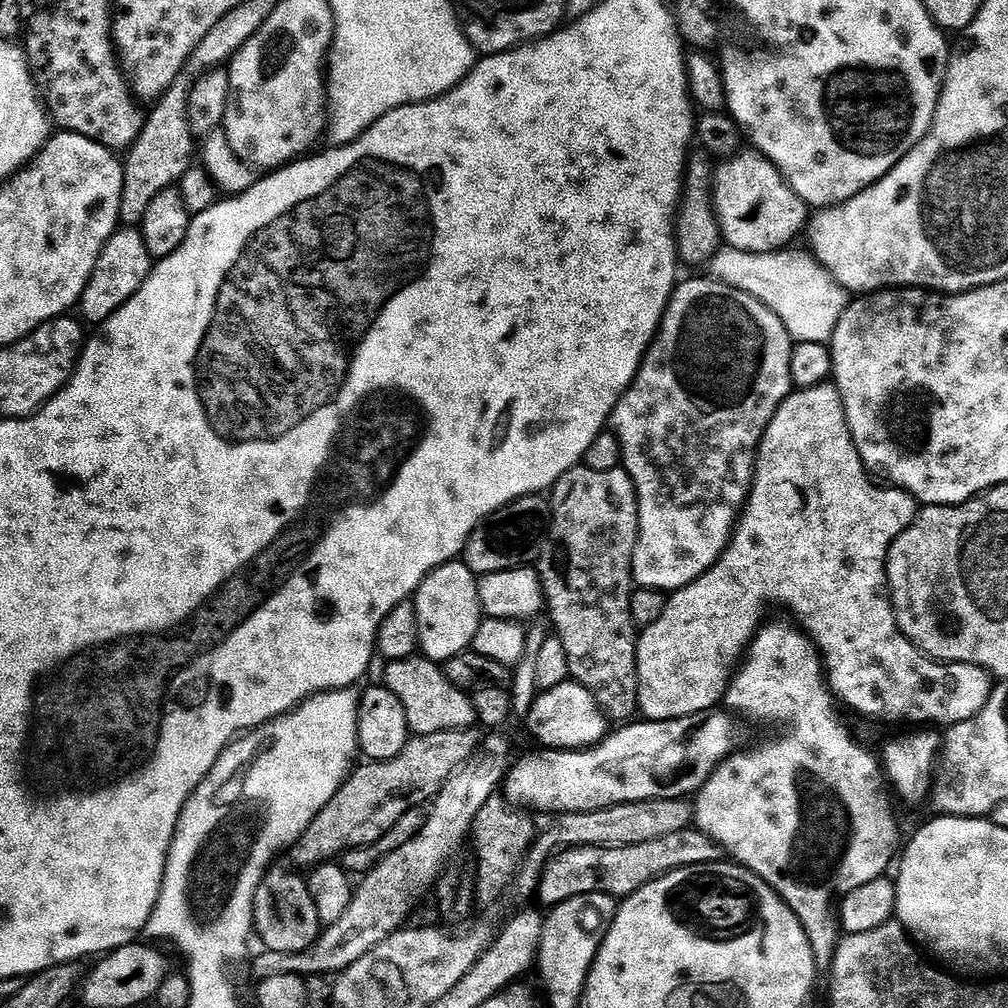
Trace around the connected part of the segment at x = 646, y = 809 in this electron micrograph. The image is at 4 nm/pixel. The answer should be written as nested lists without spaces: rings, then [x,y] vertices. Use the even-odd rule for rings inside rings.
[[[657,799],[644,800],[635,804],[614,805],[612,808],[600,809],[590,813],[561,813],[554,826],[544,831],[533,841],[532,847],[524,856],[520,869],[514,881],[514,890],[522,896],[532,895],[539,889],[540,876],[545,866],[552,857],[567,848],[585,848],[586,846],[623,846],[625,844],[637,844],[638,842],[654,842],[654,838],[666,838],[666,834],[678,834],[678,830],[686,830],[694,820],[694,812],[687,799]]]

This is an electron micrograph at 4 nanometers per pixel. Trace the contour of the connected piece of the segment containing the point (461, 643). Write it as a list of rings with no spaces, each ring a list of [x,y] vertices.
[[[462,562],[438,566],[414,593],[418,614],[419,651],[429,660],[445,662],[469,651],[482,619],[480,581]]]

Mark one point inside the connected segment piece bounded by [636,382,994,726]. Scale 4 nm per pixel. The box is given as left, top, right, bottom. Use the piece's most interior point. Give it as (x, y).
(814, 534)

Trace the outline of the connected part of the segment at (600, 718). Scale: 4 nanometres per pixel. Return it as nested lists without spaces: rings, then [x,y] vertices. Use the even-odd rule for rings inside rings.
[[[565,682],[545,688],[537,695],[532,709],[526,714],[528,728],[548,750],[589,749],[599,744],[610,732],[610,721],[600,708],[600,703],[582,685]]]

